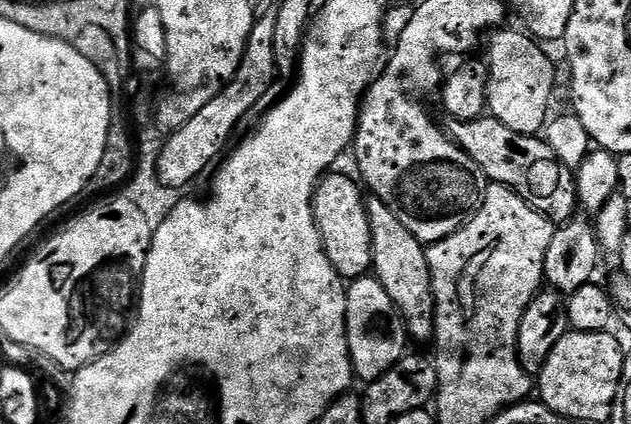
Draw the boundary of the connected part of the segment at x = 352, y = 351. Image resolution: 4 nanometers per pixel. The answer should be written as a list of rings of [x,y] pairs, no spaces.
[[[358,277],[348,284],[345,292],[345,336],[353,374],[358,380],[377,379],[406,354],[405,322],[391,297],[387,297],[387,289],[383,289],[376,277]]]

